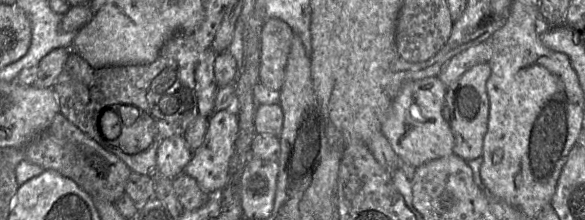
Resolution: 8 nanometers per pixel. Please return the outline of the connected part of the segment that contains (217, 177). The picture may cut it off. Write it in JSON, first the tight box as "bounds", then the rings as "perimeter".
{"bounds":[183,108,239,195],"perimeter":[[[234,108],[214,112],[209,117],[208,129],[202,144],[193,152],[183,173],[196,180],[209,195],[218,194],[228,183],[231,161],[239,133],[238,115]]]}

